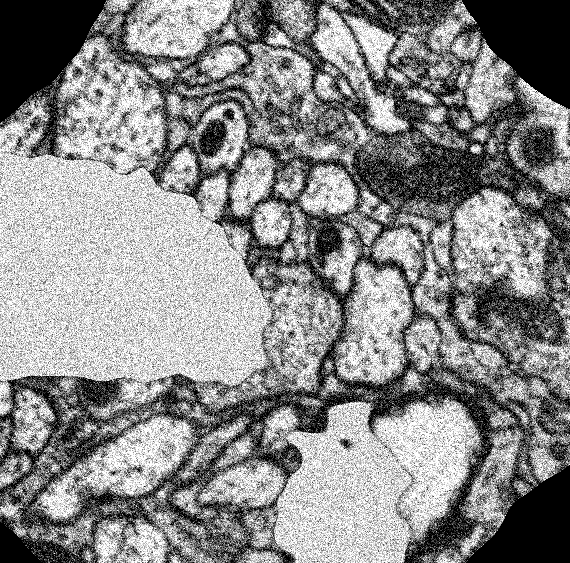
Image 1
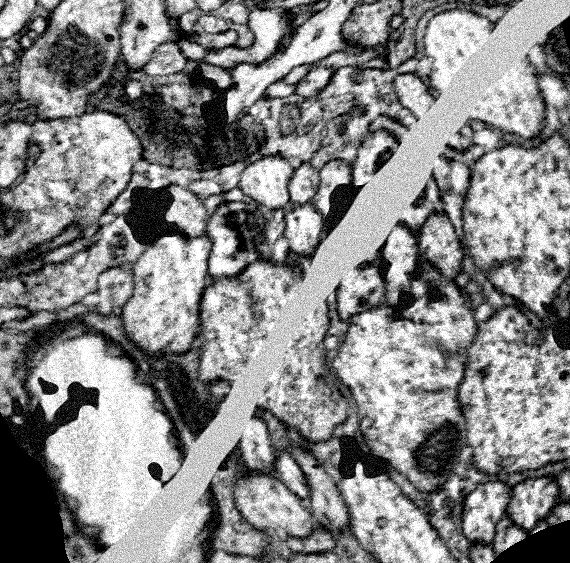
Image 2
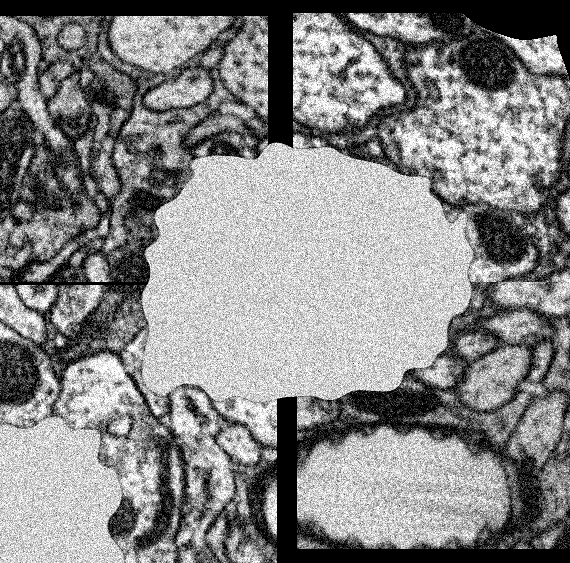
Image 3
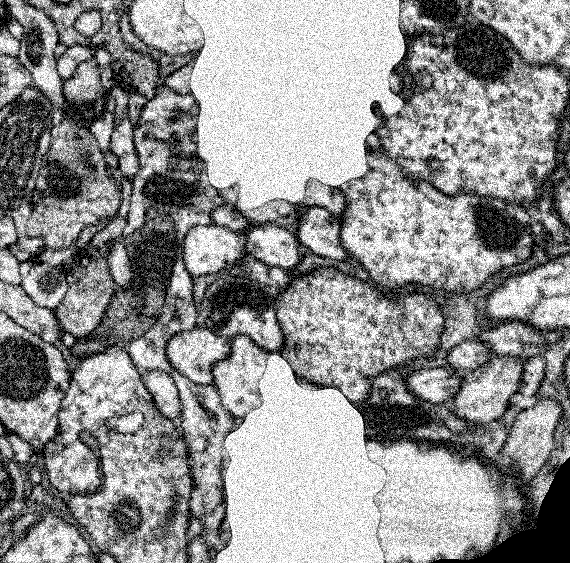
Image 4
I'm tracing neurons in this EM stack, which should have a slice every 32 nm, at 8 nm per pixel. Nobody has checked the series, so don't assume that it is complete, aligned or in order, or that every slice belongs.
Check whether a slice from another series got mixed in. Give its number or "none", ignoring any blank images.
none

